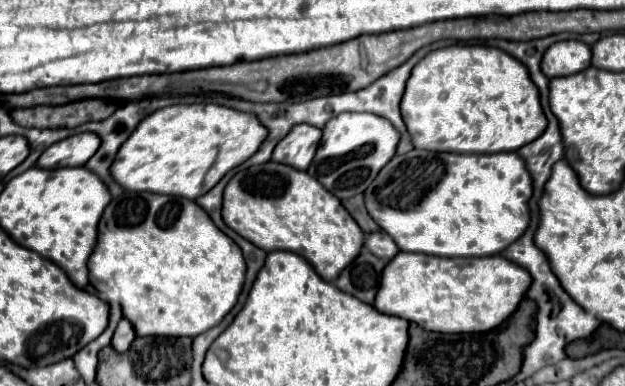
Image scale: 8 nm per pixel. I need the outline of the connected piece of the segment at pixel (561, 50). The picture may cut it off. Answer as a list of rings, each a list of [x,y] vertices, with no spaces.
[[[563,40],[551,44],[541,60],[541,70],[547,78],[571,76],[591,64],[591,48],[579,40]]]

